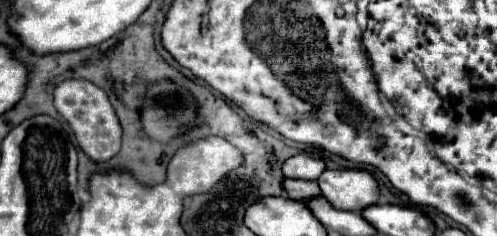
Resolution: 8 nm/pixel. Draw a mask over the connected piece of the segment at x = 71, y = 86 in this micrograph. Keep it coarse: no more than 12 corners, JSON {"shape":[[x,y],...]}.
{"shape":[[78,78],[54,106],[96,162],[120,150],[122,128],[102,88]]}

